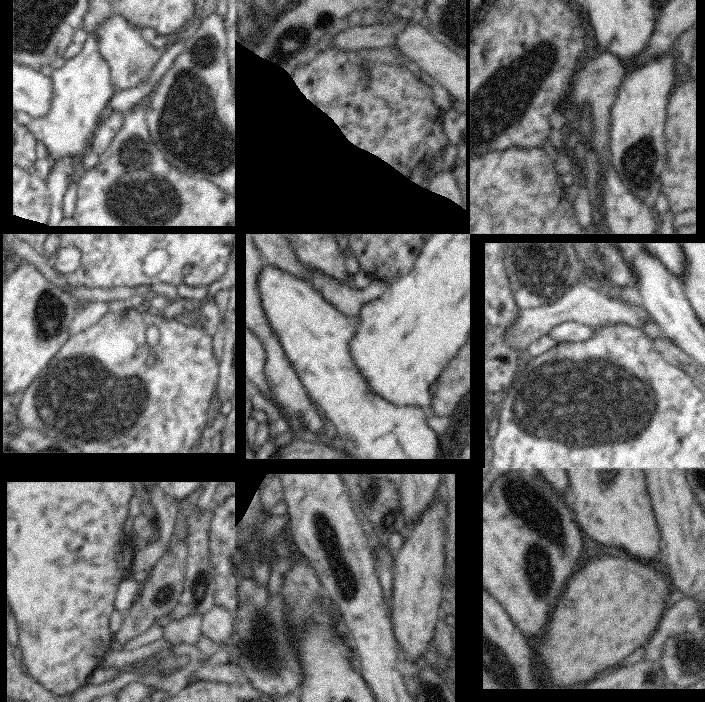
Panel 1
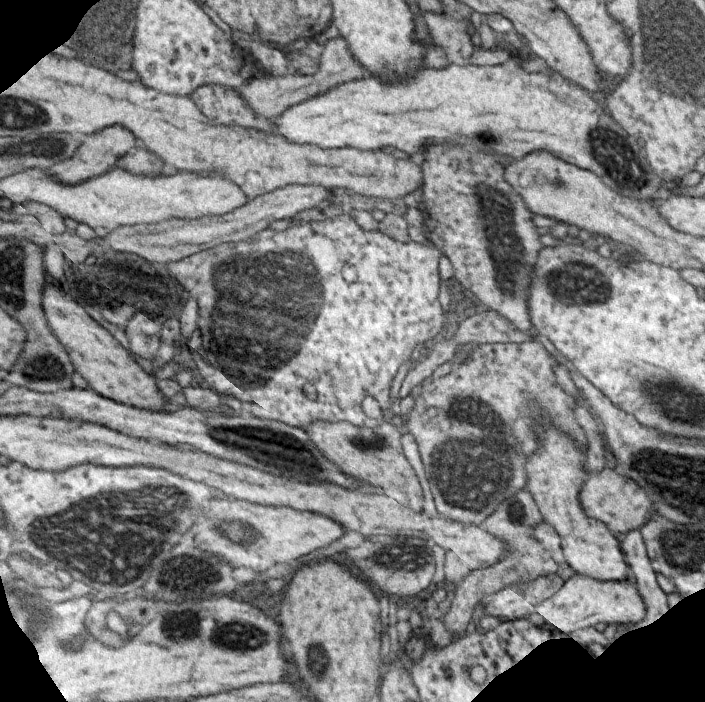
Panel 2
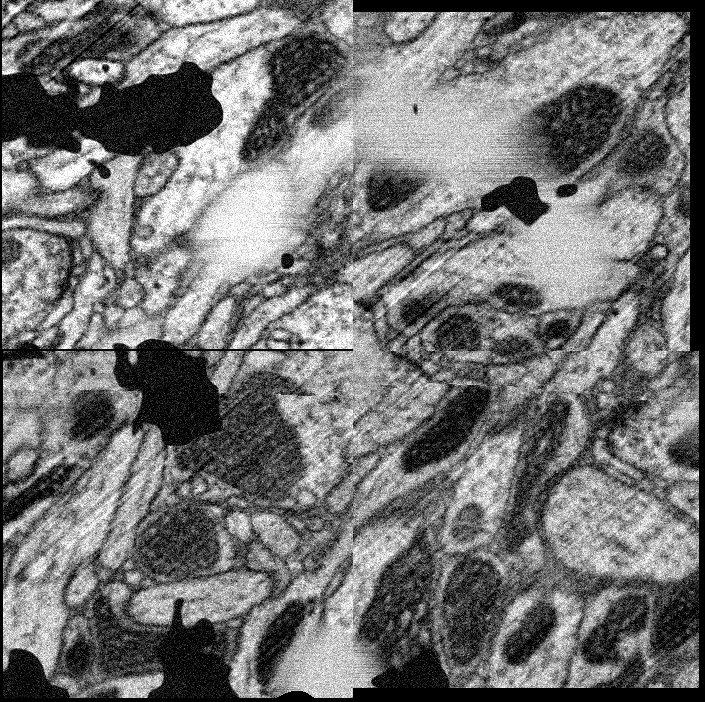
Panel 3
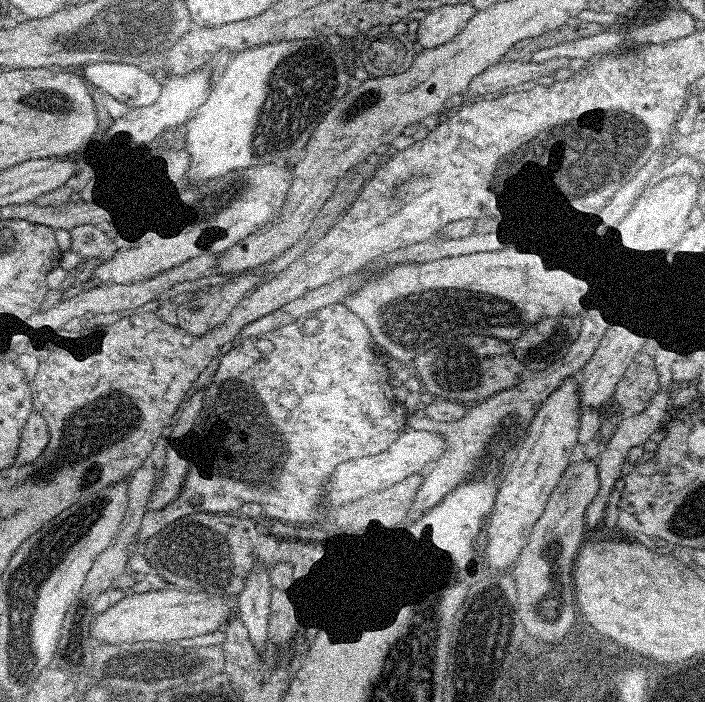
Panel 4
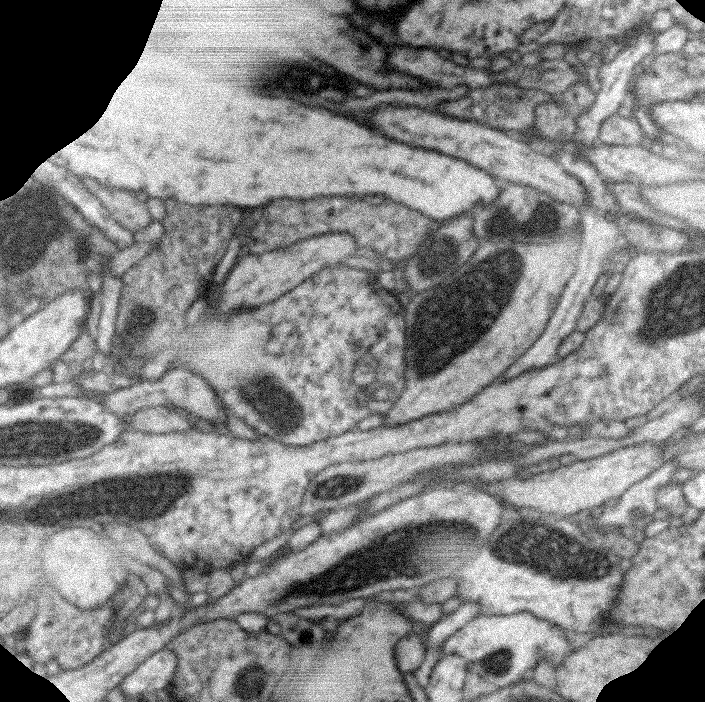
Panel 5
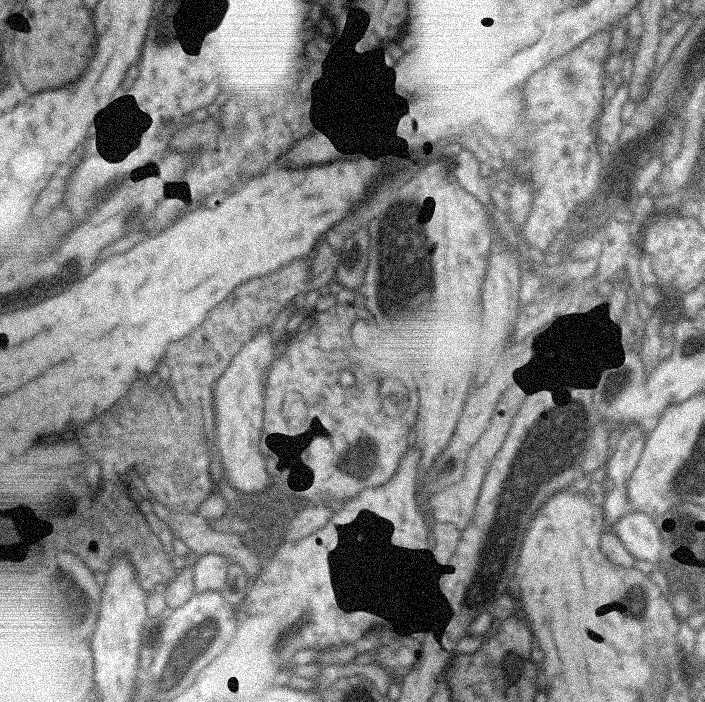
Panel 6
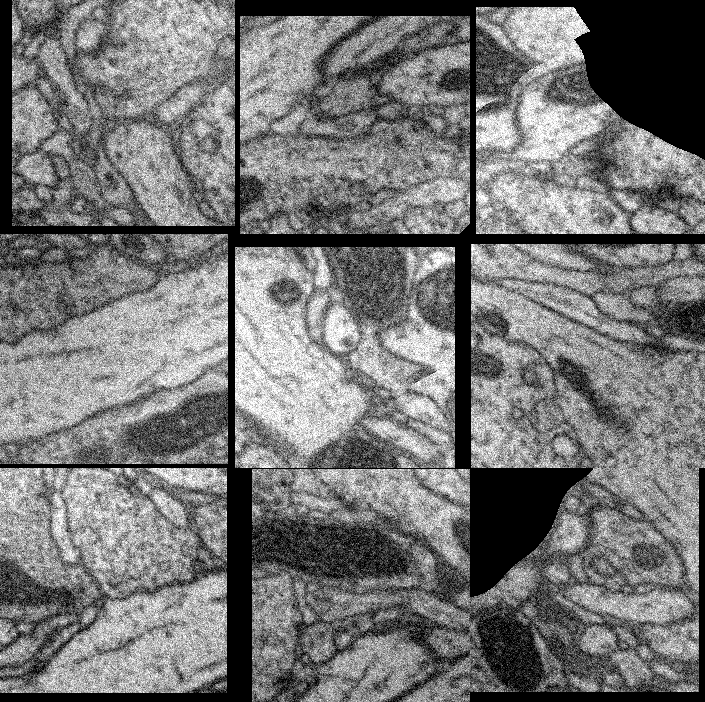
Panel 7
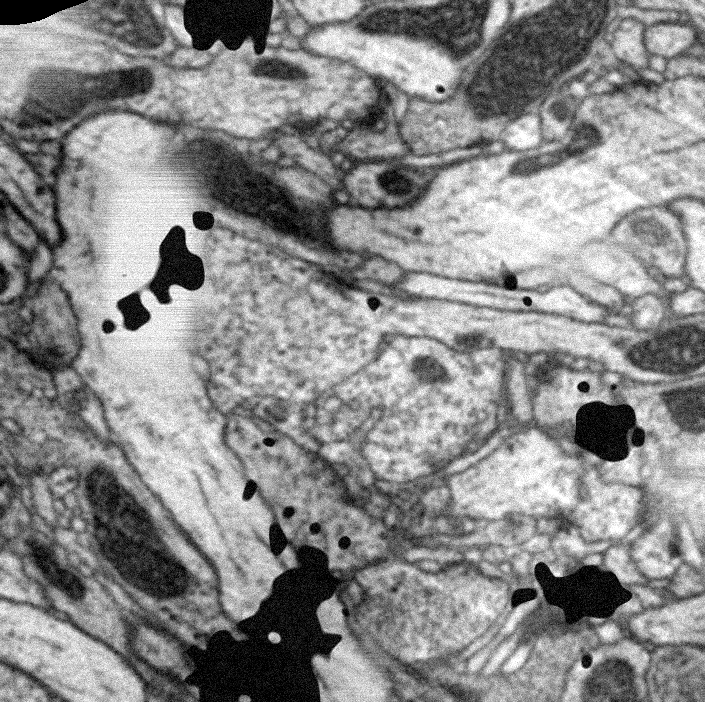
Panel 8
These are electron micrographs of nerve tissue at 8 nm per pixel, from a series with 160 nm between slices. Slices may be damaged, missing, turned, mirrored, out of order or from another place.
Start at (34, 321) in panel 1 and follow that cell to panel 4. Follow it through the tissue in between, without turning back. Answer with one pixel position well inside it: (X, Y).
(412, 451)

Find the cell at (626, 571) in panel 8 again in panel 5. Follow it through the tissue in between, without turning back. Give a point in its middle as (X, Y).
(184, 387)

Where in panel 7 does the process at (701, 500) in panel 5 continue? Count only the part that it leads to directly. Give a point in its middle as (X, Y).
(650, 220)

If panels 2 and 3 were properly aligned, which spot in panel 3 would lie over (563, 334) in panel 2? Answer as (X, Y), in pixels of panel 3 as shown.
(440, 205)

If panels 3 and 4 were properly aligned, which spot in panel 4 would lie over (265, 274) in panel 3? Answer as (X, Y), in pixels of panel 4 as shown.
(253, 286)

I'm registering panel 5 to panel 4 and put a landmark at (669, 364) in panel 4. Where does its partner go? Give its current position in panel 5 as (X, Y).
(585, 96)

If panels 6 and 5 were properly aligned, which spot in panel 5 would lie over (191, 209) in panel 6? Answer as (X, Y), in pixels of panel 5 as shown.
(387, 117)

